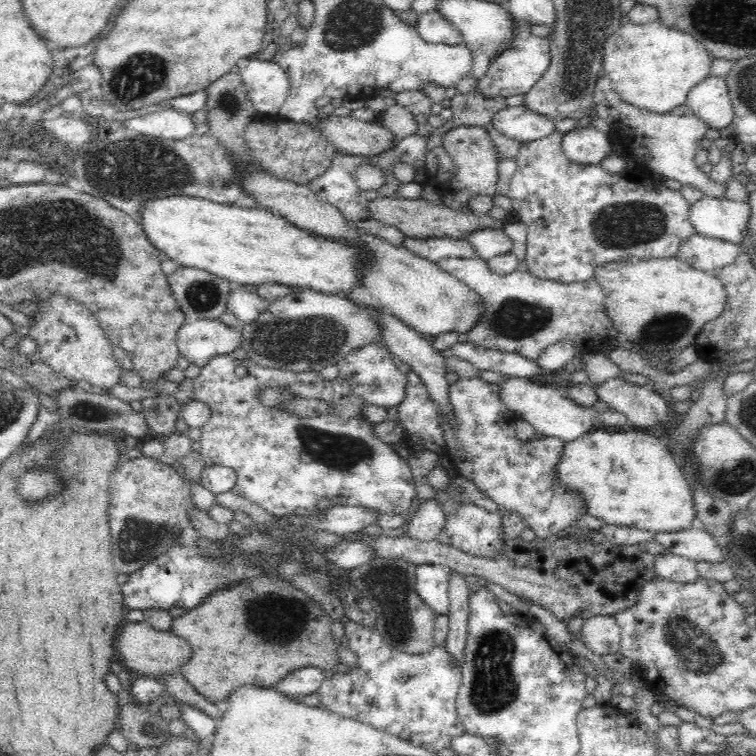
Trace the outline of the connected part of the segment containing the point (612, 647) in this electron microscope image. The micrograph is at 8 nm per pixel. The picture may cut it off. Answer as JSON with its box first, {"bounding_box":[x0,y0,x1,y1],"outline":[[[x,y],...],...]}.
{"bounding_box":[576,616,621,655],"outline":[[[592,616],[583,620],[582,628],[576,632],[580,633],[580,641],[587,649],[592,651],[595,655],[612,655],[619,650],[619,643],[621,638],[620,626],[616,623],[615,618],[611,616]]]}

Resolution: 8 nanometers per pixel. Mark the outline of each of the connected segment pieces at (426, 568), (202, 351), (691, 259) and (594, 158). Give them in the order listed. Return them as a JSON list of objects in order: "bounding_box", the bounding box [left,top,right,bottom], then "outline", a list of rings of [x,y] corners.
[{"bounding_box":[415,564,449,615],"outline":[[[436,564],[415,565],[416,593],[437,615],[449,612],[449,571]]]},{"bounding_box":[176,320,242,366],"outline":[[[184,320],[176,330],[176,346],[188,363],[204,366],[218,354],[236,350],[242,342],[239,328],[224,325],[219,320]]]},{"bounding_box":[675,232,741,273],"outline":[[[695,232],[678,244],[675,256],[676,259],[692,265],[692,268],[709,273],[734,262],[741,252],[739,244]]]},{"bounding_box":[562,126,611,165],"outline":[[[594,126],[577,127],[563,134],[562,151],[570,161],[598,165],[611,152],[609,139]]]}]

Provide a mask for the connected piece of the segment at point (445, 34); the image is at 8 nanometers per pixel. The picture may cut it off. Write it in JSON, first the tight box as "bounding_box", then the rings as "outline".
{"bounding_box":[415,9,463,45],"outline":[[[436,9],[419,14],[415,27],[420,38],[428,44],[458,45],[463,43],[458,29]]]}

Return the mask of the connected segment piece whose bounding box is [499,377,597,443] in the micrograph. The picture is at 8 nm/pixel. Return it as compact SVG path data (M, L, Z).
M509 377L499 384L503 404L512 410L516 418L526 420L542 436L552 436L565 443L594 431L596 415L589 407L574 402L570 397L553 385L538 385L527 378Z

